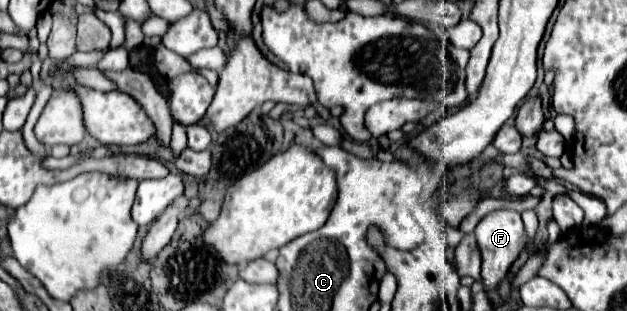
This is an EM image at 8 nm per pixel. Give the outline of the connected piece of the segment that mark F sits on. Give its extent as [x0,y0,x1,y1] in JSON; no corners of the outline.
[472,210,528,293]

